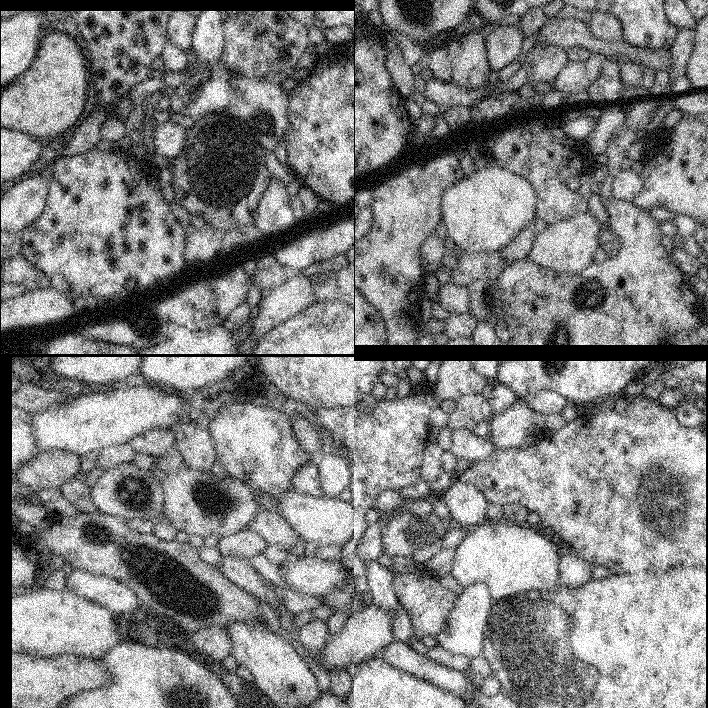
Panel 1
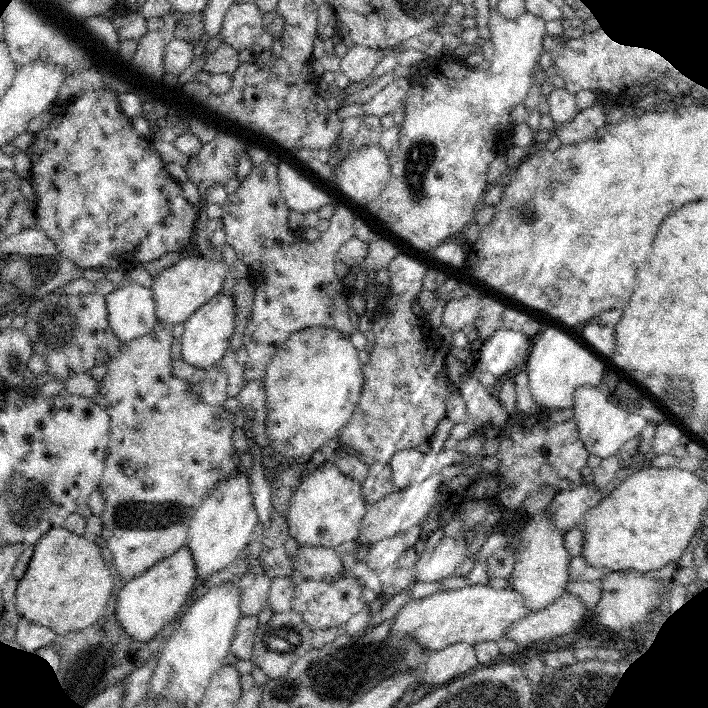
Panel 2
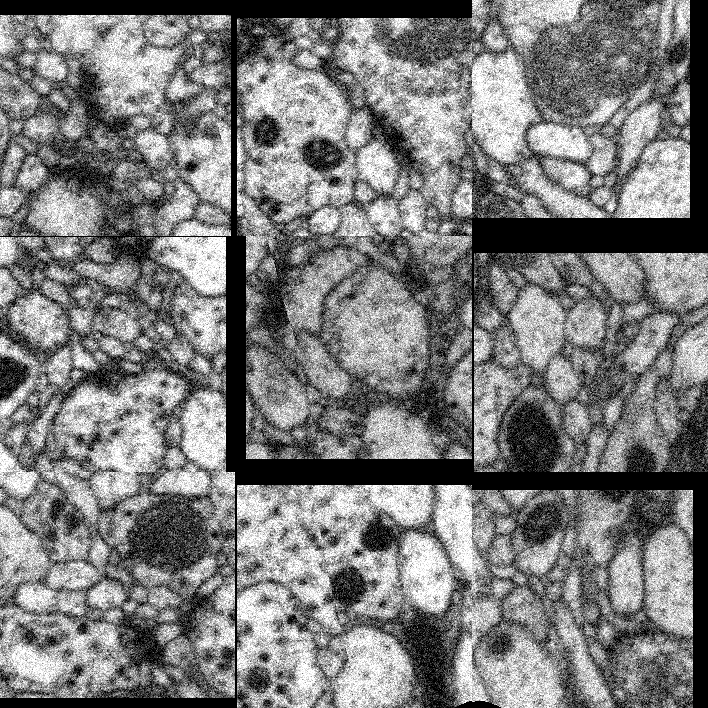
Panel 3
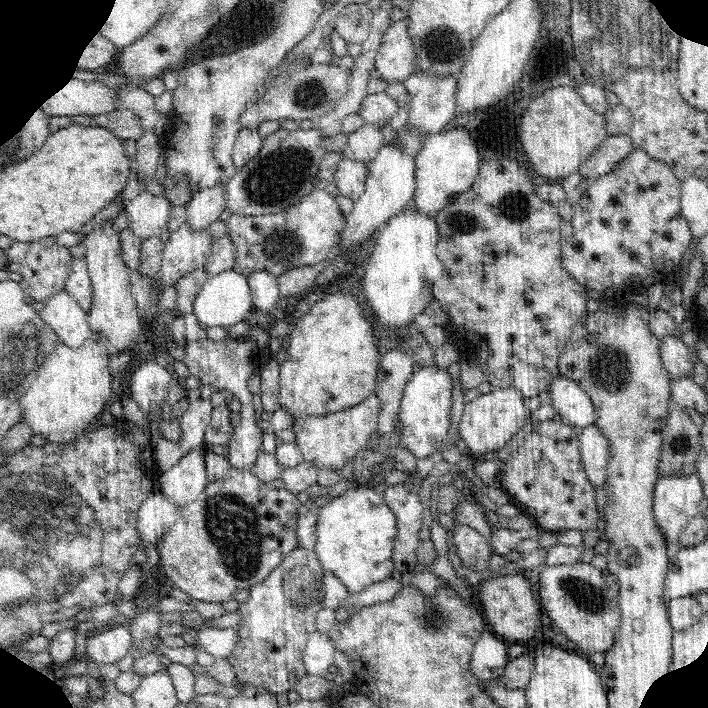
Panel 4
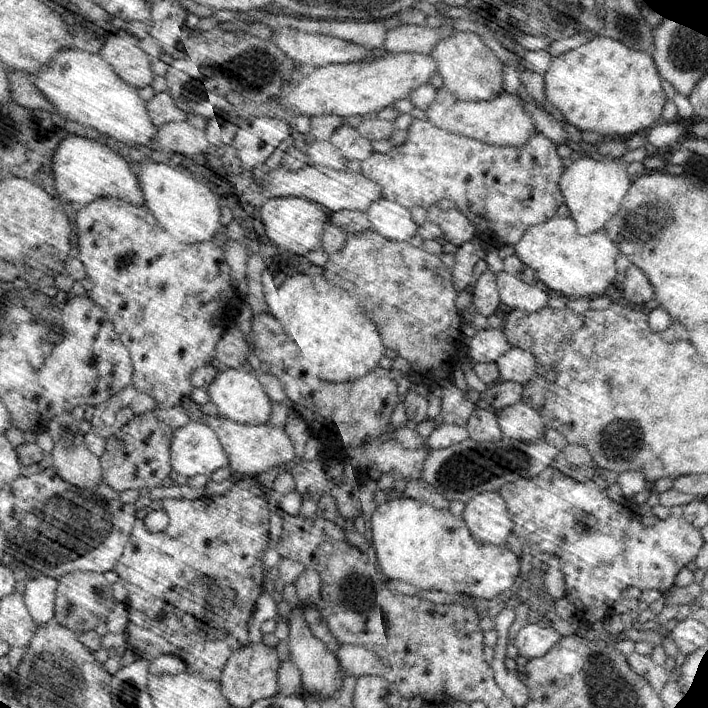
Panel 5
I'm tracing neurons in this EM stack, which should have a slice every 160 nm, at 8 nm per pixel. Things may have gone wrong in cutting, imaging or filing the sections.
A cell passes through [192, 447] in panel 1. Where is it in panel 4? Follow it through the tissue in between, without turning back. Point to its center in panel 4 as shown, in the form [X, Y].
[348, 180]

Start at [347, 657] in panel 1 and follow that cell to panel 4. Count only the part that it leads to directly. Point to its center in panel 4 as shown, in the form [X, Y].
[111, 315]

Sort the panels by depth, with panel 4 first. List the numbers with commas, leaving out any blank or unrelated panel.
4, 3, 1, 2, 5

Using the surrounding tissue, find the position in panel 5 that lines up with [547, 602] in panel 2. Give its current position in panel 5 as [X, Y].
[474, 52]

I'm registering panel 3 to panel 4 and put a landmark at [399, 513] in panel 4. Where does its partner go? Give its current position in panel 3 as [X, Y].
[200, 292]

